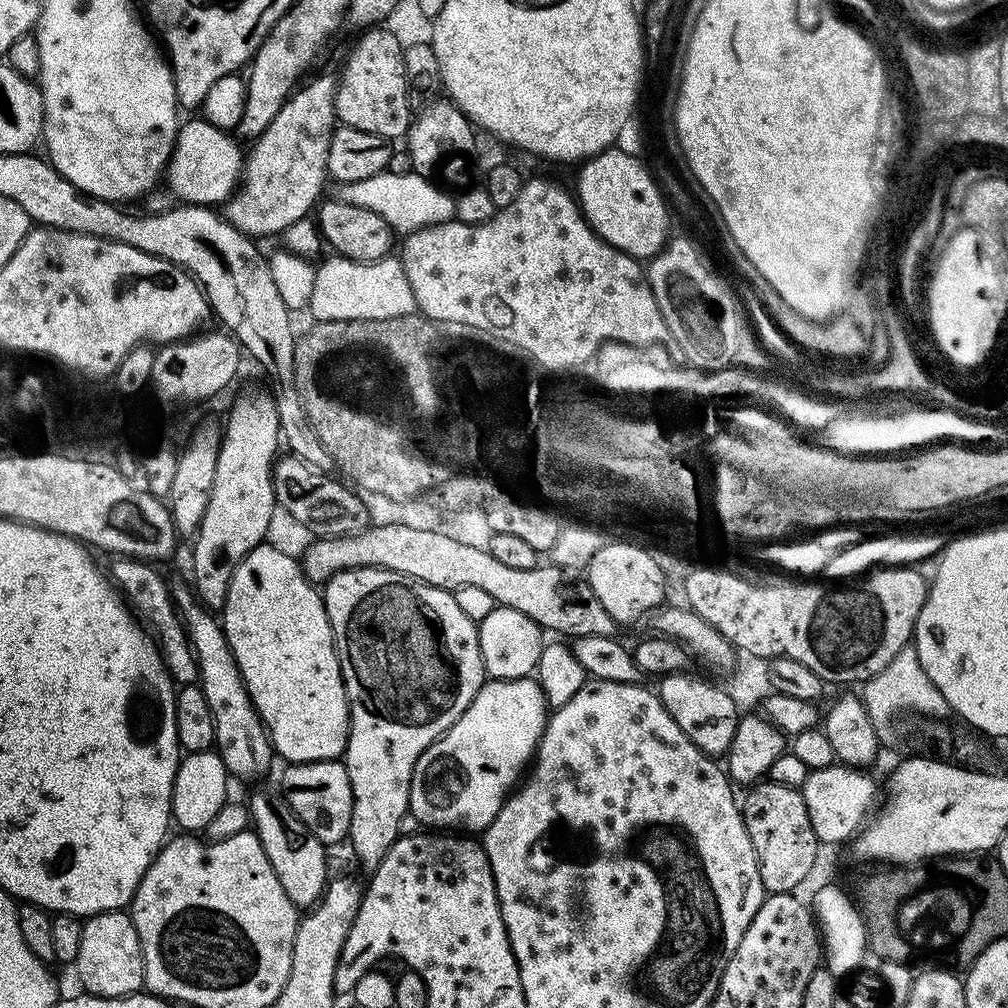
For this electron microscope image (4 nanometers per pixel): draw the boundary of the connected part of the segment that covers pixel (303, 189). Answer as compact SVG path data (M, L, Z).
M316 76L308 85L297 87L289 96L274 120L264 133L251 145L252 153L247 153L243 161L242 179L235 192L227 199L222 208L222 215L229 224L243 232L245 236L259 238L283 233L292 223L305 219L308 211L317 207L321 199L320 191L328 176L328 151L330 138L338 127L336 119L336 85L337 77Z

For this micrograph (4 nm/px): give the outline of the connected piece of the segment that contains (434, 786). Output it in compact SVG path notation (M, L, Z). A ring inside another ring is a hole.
M489 679L485 682L470 702L470 706L466 706L464 713L456 719L454 726L443 732L424 751L422 758L418 758L414 766L408 811L416 819L417 825L429 824L432 827L429 829L432 830L483 833L484 829L490 826L490 822L494 822L498 810L502 810L505 800L517 787L526 765L535 757L536 747L540 744L549 715L550 708L544 699L544 692L535 679Z

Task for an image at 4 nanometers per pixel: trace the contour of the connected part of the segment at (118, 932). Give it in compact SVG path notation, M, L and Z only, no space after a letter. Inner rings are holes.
M127 911L100 912L83 921L82 947L74 971L80 975L83 991L99 996L125 996L144 988L144 959L138 930Z

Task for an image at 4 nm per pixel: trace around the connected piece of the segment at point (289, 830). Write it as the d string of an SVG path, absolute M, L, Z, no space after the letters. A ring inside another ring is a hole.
M256 792L246 800L246 805L251 816L251 827L254 829L262 848L266 851L266 856L274 868L278 877L278 882L282 885L282 890L290 898L293 905L297 908L306 910L319 903L321 894L327 888L328 862L326 860L326 850L319 838L321 838L310 826L306 824L289 806L283 795L276 794L271 796L268 792Z

